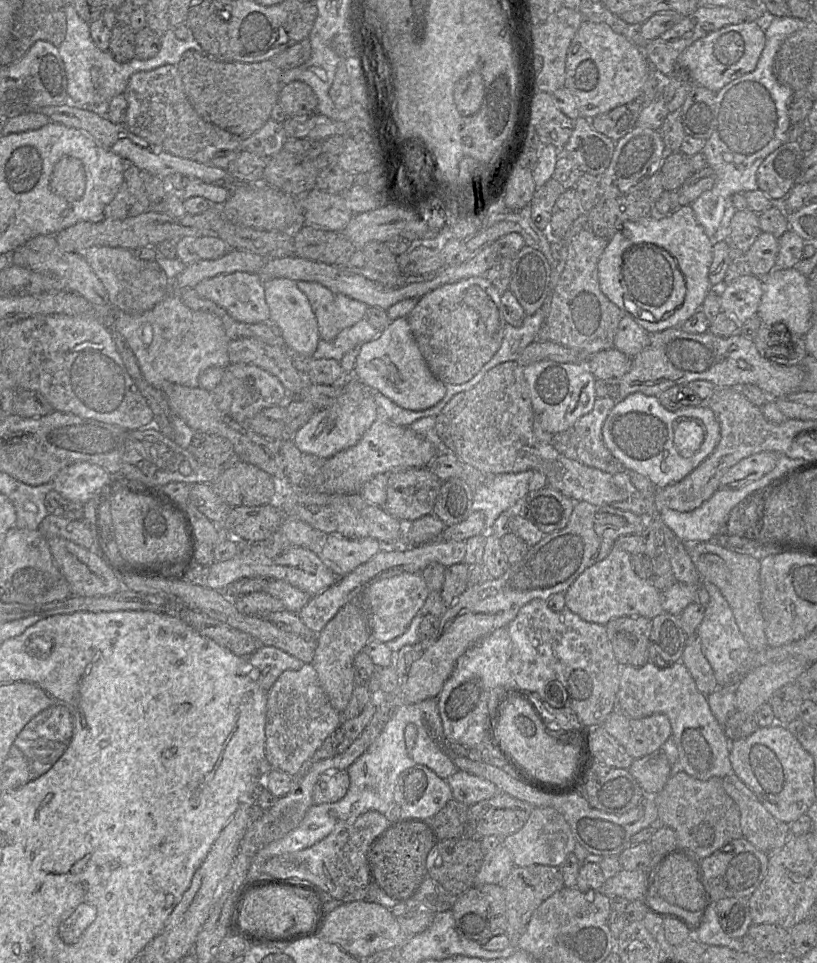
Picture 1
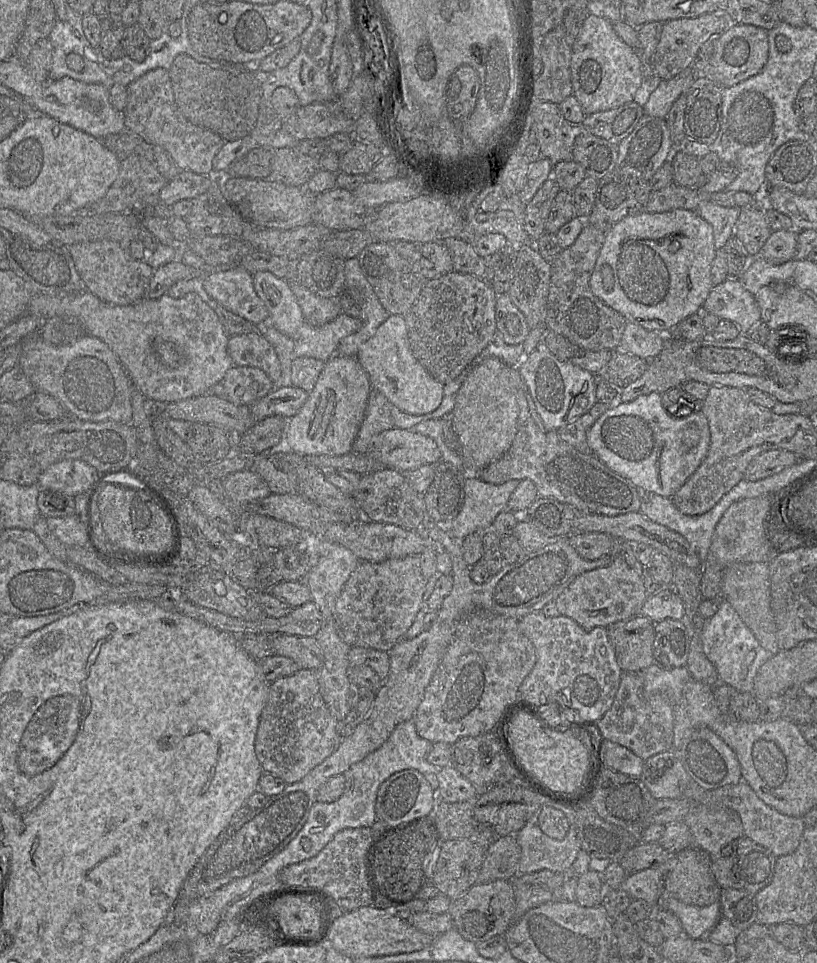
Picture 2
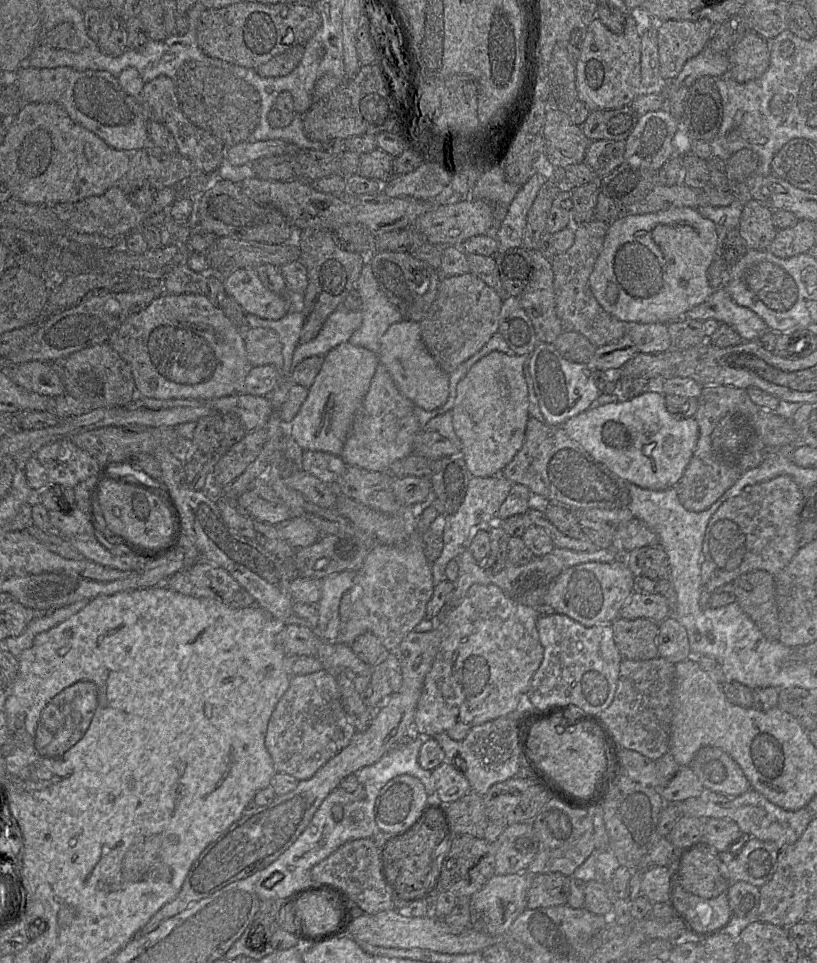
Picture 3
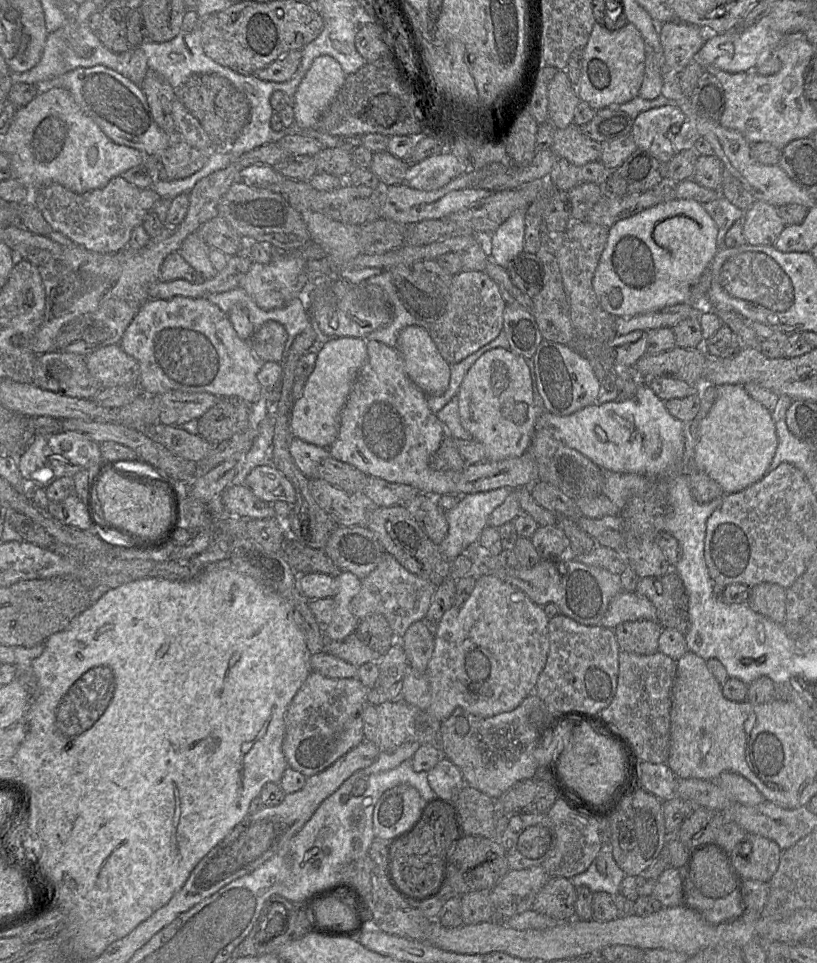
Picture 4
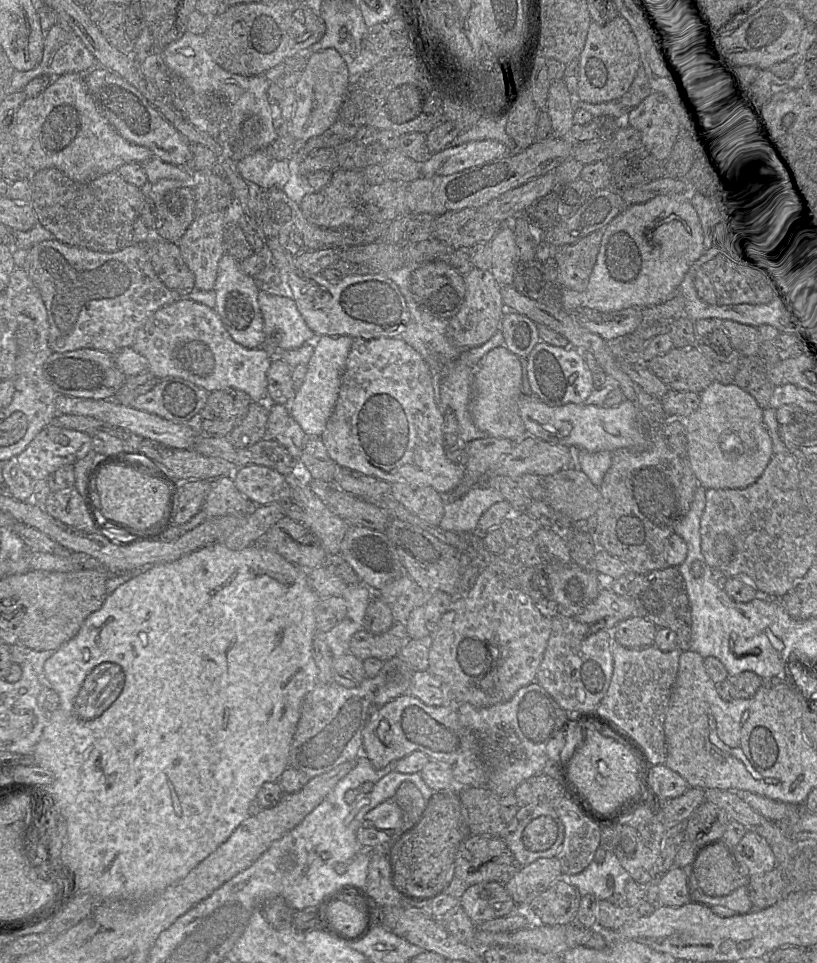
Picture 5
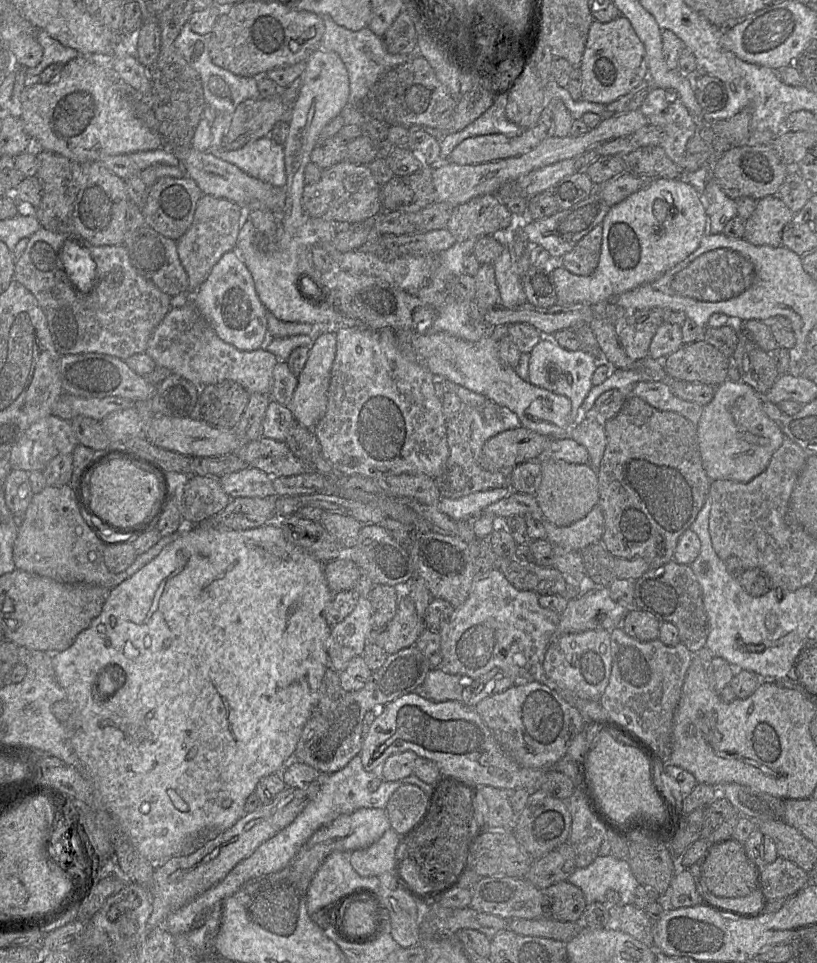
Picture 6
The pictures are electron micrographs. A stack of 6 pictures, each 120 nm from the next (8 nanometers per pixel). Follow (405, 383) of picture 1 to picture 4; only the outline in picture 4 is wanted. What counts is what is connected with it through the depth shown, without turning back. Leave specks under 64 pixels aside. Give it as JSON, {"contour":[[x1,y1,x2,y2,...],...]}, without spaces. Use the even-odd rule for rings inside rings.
{"contour":[[419,325,403,328,398,336,397,346,403,358,408,377,428,396,442,395,450,381,450,364,441,356,427,329]]}

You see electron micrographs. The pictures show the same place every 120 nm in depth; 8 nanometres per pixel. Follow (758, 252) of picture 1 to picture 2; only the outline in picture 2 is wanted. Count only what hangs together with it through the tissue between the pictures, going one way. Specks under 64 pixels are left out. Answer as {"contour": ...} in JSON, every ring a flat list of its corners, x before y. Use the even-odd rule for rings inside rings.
{"contour":[[795,229,772,231,759,256,771,264,783,264,793,259,797,250,798,233]]}

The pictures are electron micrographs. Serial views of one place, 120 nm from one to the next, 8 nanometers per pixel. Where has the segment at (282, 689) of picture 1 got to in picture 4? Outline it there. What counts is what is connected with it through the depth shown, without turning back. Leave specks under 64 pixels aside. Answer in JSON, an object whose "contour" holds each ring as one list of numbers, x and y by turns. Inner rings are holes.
{"contour":[[311,671,285,715,282,750,288,767,311,777,364,741,362,712,369,690,357,677,329,678]]}

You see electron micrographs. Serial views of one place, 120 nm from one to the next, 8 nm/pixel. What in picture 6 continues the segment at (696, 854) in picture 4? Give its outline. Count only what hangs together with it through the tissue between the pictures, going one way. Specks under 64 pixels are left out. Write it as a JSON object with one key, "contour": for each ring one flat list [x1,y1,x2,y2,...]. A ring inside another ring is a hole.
{"contour":[[734,839,713,844,708,850,705,859,701,864,701,886,706,886,710,892,718,897,743,897,750,894,756,888,759,888,759,880,757,879,757,866,748,858,744,845]]}

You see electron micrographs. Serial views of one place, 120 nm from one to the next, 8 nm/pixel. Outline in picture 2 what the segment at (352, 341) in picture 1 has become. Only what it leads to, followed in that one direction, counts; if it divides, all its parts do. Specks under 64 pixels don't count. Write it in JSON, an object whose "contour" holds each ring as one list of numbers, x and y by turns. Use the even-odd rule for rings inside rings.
{"contour":[[344,312,319,327,305,323,294,339,294,360,314,358,327,362,335,356,341,341,357,333,362,326,361,319,353,318]]}

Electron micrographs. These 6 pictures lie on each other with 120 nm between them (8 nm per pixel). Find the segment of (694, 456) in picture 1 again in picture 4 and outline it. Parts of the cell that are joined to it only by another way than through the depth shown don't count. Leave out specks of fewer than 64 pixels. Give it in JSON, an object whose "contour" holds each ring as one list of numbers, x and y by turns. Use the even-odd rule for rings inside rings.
{"contour":[[646,383,624,402,593,404,566,416,544,411,538,415,535,428,579,451,603,471,658,479,684,475,684,423,669,413,665,402]]}

